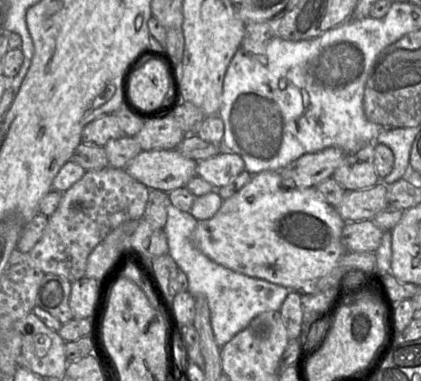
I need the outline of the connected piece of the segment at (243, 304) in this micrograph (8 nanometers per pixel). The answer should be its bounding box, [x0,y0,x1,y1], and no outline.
[163,204,290,348]

